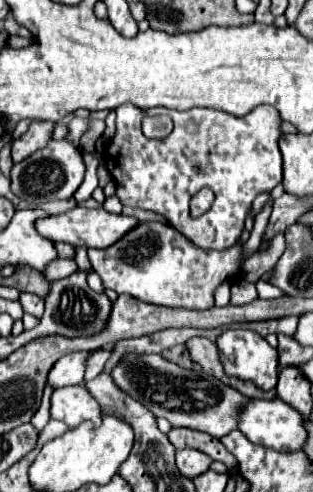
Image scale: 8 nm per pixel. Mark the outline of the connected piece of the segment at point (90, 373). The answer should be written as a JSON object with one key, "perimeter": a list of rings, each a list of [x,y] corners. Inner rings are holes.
{"perimeter":[[[99,349],[99,351],[95,351],[95,353],[89,357],[89,361],[87,361],[85,381],[95,379],[95,377],[103,371],[103,367],[105,367],[105,363],[107,363],[109,357],[111,357],[111,349]]]}

